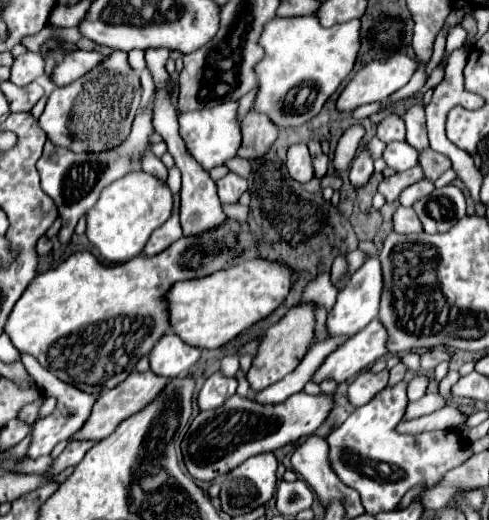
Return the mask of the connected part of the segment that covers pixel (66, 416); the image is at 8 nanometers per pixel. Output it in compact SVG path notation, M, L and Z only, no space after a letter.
M21 352L21 362L23 362L23 366L27 368L27 372L35 378L37 386L39 386L45 394L57 398L57 406L55 406L55 410L53 410L47 418L37 420L35 426L33 426L33 440L31 440L31 446L29 446L27 456L35 460L35 458L39 458L39 456L47 456L47 454L51 454L53 448L55 448L59 442L63 442L63 440L71 440L71 438L83 428L83 424L87 422L87 418L91 416L91 408L93 408L95 400L93 400L91 394L77 390L77 386L69 386L67 382L57 380L57 378L55 378L51 372L47 372L47 370L45 370L33 356Z

